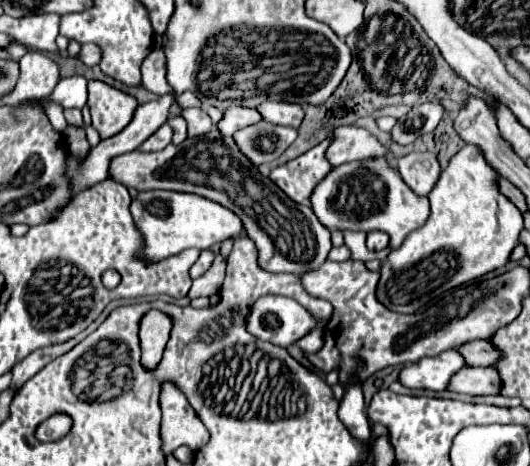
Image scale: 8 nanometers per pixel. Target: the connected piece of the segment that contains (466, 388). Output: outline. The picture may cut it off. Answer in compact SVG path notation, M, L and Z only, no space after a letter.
M463 367L449 383L449 391L467 395L499 395L499 389L499 373L493 367Z

